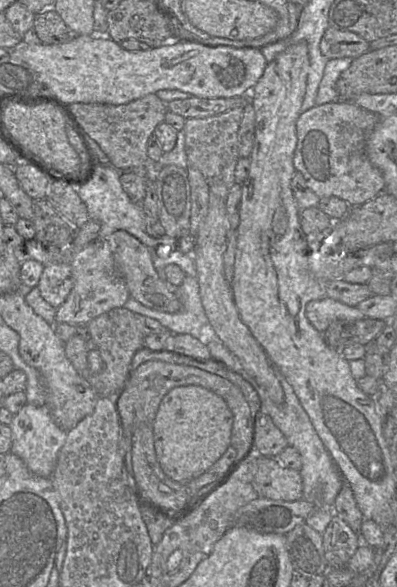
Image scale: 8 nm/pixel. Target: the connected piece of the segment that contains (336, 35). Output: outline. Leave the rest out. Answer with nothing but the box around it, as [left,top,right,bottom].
[320,27,370,59]

